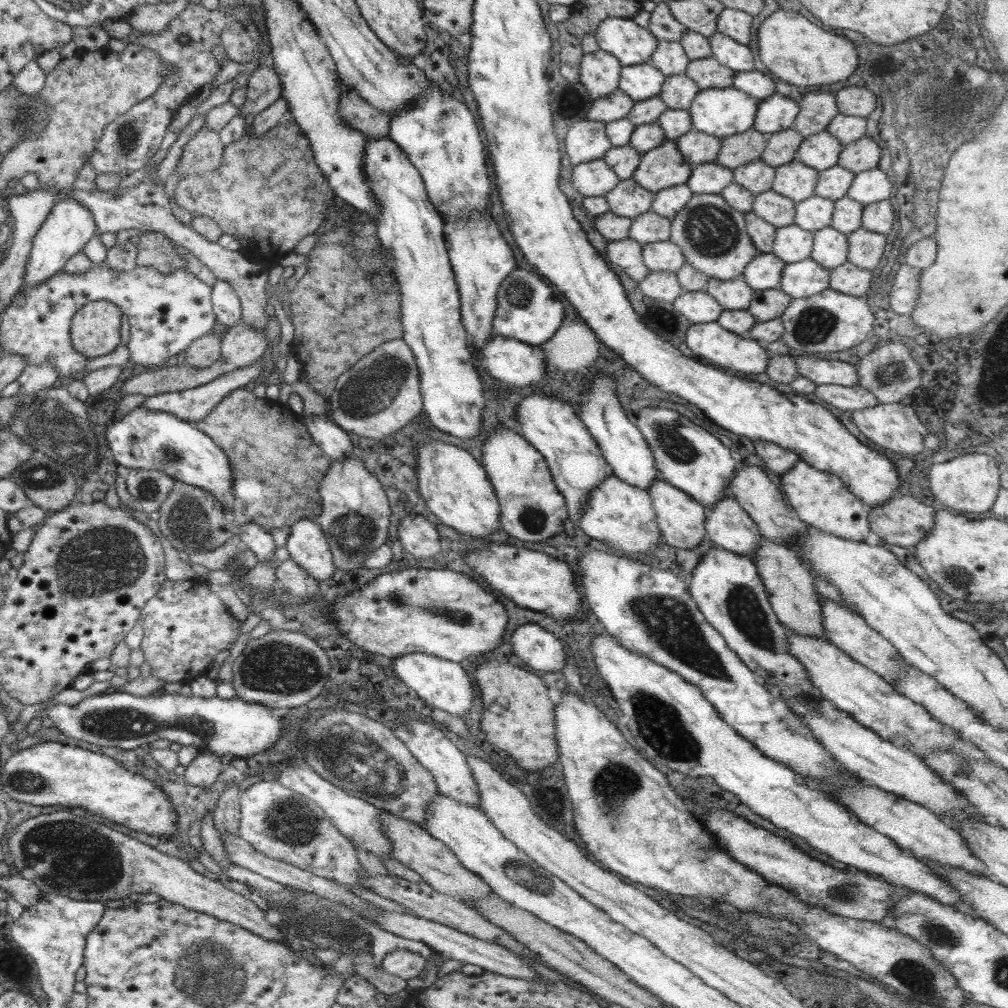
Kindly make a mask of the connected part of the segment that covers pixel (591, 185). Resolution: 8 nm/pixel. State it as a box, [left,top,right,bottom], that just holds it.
[571,158,621,197]

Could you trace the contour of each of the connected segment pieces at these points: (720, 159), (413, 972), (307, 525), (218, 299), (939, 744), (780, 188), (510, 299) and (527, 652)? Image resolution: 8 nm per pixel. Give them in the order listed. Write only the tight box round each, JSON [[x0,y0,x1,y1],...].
[[715,128,768,170],[381,947,427,984],[286,518,336,583],[211,280,242,328],[788,632,989,761],[772,160,819,203],[493,268,564,347],[510,624,566,673]]

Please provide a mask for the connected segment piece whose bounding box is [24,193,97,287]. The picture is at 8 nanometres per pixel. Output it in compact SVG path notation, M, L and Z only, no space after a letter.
M61 193L50 215L33 238L25 268L24 285L30 285L30 287L40 285L56 273L62 272L68 260L82 251L86 243L95 236L96 229L92 213L84 205L80 205L78 201L74 201L74 199L70 199L70 196Z

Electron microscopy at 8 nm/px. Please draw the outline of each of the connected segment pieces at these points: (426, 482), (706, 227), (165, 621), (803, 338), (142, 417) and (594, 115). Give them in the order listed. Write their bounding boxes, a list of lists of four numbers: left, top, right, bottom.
[[417,441,500,538],[669,193,760,280],[139,579,243,685],[780,289,873,357],[106,406,232,504],[586,89,635,122]]

